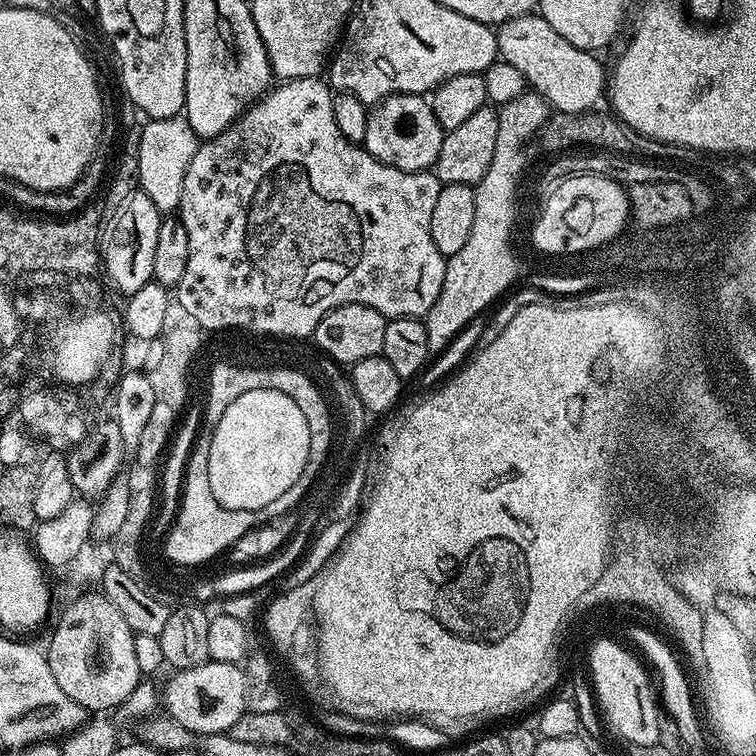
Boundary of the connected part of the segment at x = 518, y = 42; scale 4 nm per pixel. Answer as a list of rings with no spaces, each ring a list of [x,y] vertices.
[[[529,14],[507,20],[495,29],[495,34],[499,59],[510,66],[515,66],[522,73],[525,85],[530,86],[531,91],[539,95],[555,111],[587,112],[599,105],[596,103],[599,102],[600,95],[603,92],[605,95],[606,92],[606,68],[604,72],[603,66],[592,57],[595,55],[589,49],[579,48],[566,42],[566,38],[562,38],[562,34],[558,34],[558,30],[554,30],[554,26],[550,26],[550,22],[546,22],[543,16]]]

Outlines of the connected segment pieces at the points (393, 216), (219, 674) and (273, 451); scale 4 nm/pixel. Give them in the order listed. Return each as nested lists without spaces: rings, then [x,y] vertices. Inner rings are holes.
[[[307,76],[301,80],[286,80],[277,83],[271,90],[265,92],[251,108],[247,108],[227,130],[222,134],[218,134],[213,140],[203,141],[197,147],[194,158],[186,170],[186,178],[182,178],[182,198],[180,199],[178,215],[182,226],[186,226],[186,235],[190,238],[190,244],[189,257],[186,258],[186,271],[182,274],[180,283],[174,289],[174,300],[178,303],[183,302],[184,307],[188,308],[192,315],[196,316],[197,320],[200,320],[200,323],[207,324],[210,328],[227,324],[240,324],[248,328],[264,329],[265,332],[303,333],[308,332],[308,329],[315,332],[321,318],[330,310],[334,310],[343,304],[365,304],[368,308],[378,310],[386,318],[394,316],[424,318],[427,317],[428,311],[434,306],[434,302],[438,302],[438,294],[442,294],[446,257],[440,253],[438,246],[434,246],[434,238],[430,238],[430,218],[434,214],[434,205],[438,203],[438,194],[442,187],[440,179],[436,177],[435,171],[432,170],[427,172],[407,172],[406,170],[398,170],[394,166],[386,166],[374,159],[364,147],[347,140],[338,130],[338,122],[334,122],[334,110],[332,109],[333,95],[333,89],[320,76]]]
[[[209,660],[202,666],[182,668],[171,673],[168,685],[162,688],[162,708],[174,722],[186,730],[202,734],[225,734],[246,711],[246,680],[240,664]]]
[[[250,390],[238,398],[218,418],[216,429],[210,438],[208,455],[208,473],[210,490],[214,498],[226,510],[250,510],[258,512],[274,501],[274,498],[286,494],[290,486],[298,481],[306,466],[310,451],[310,426],[306,426],[306,414],[298,410],[298,402],[278,390]]]

